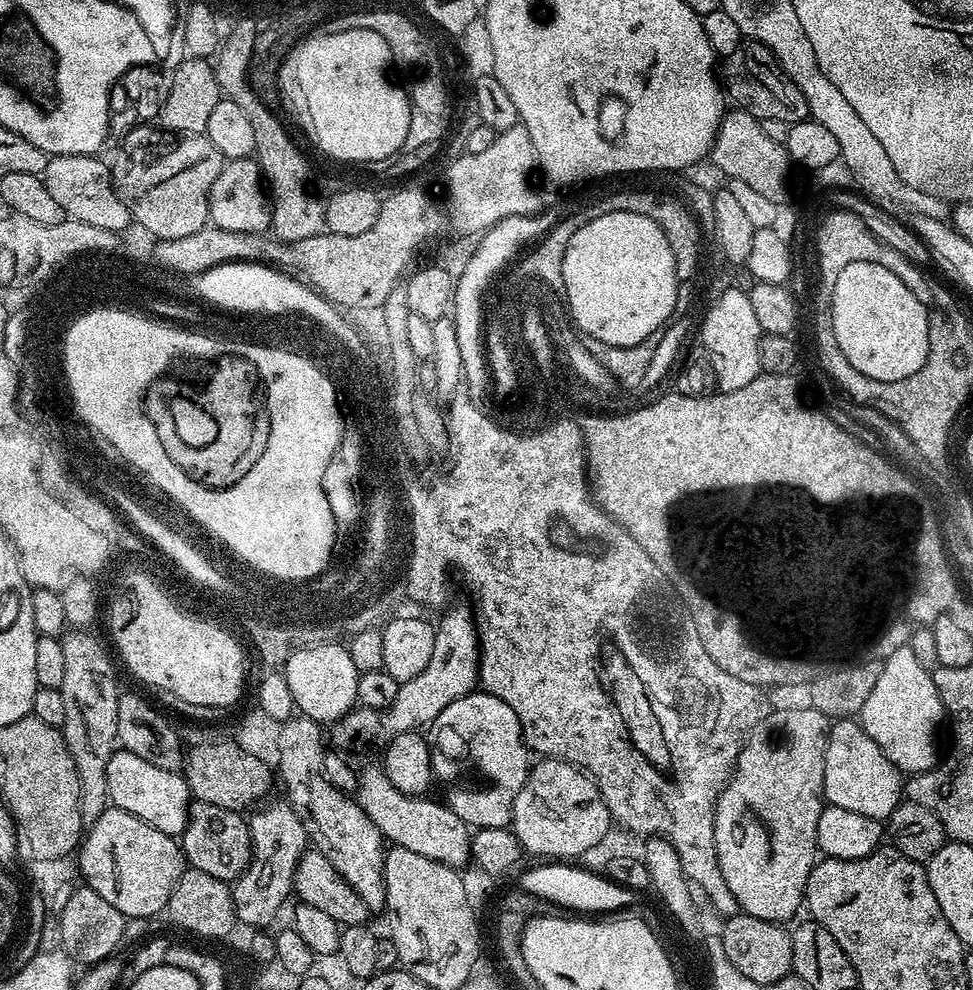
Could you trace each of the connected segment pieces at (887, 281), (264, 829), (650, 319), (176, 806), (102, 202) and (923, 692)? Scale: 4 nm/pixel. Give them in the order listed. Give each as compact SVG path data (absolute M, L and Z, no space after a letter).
M853 262L842 270L832 296L834 338L854 370L882 382L910 378L928 357L929 309L885 266Z
M280 800L267 801L249 815L251 860L232 886L236 919L239 923L252 926L251 928L269 927L268 924L275 918L288 894L290 896L293 893L293 878L296 876L300 857L308 848L307 832L301 820L294 814L288 801Z
M631 212L593 217L570 239L562 276L565 278L566 308L571 323L585 337L593 336L612 347L630 347L640 344L654 330L665 327L672 320L678 289L674 254L667 245L666 234L648 217Z
M117 750L110 758L110 766L106 766L106 786L108 799L115 807L134 814L168 836L179 837L188 824L190 793L180 772L150 766L150 762L138 758L138 754Z
M99 155L54 156L49 159L42 179L54 202L62 206L65 217L118 231L133 223L126 206L120 201L116 187L112 185L112 168L100 161Z
M907 646L894 650L883 661L878 683L866 706L862 706L858 722L878 742L882 754L902 774L928 772L936 767L936 731L940 728L940 719L945 719L944 703L932 681L932 673L914 658Z

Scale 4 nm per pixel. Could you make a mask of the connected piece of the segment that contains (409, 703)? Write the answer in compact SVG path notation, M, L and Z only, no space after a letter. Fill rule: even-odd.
M471 607L451 608L443 613L445 616L441 618L440 624L435 625L434 654L426 670L422 670L422 674L416 675L413 680L403 681L398 698L394 698L388 708L380 712L373 708L353 708L331 725L330 736L332 732L333 738L340 744L348 744L359 736L364 740L387 742L400 732L414 732L423 729L423 724L424 727L431 725L437 712L446 710L450 702L468 695L477 687L480 678L480 636L474 612Z

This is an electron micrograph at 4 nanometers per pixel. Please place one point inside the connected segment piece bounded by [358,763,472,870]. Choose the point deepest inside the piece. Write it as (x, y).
(411, 822)

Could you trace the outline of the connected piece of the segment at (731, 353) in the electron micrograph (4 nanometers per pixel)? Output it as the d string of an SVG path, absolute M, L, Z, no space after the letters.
M733 286L708 306L700 336L704 339L701 340L702 347L714 360L716 387L721 392L742 390L742 386L754 382L754 378L761 375L758 346L762 333L758 318L754 318L754 309L750 307L750 298L743 287L740 289L739 286Z

